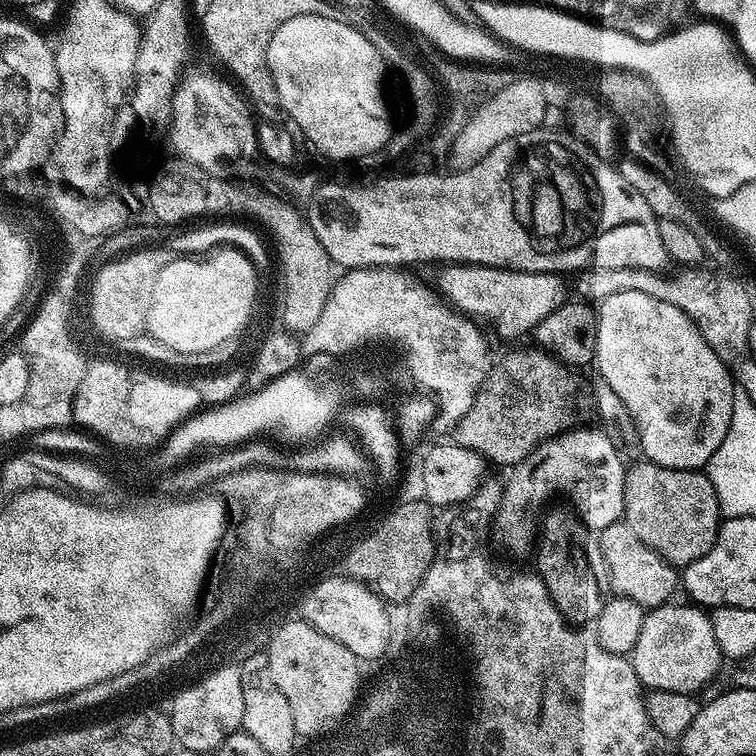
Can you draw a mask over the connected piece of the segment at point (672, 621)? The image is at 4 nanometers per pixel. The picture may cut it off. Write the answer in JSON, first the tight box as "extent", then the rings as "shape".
{"extent":[630,602,724,695],"shape":[[[669,602],[645,613],[630,659],[645,689],[693,695],[718,675],[724,657],[709,613],[694,604],[676,603]]]}

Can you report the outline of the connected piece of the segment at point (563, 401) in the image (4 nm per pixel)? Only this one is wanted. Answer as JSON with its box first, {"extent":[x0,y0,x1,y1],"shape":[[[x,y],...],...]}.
{"extent":[450,347,580,466],"shape":[[[537,347],[520,348],[517,352],[508,352],[500,361],[489,367],[486,378],[470,402],[470,410],[462,414],[456,427],[451,429],[450,436],[455,444],[466,450],[474,450],[485,461],[496,464],[515,466],[519,460],[526,458],[543,440],[549,440],[559,432],[567,432],[577,423],[576,407],[580,404],[580,380],[573,369],[561,364],[555,356]]]}

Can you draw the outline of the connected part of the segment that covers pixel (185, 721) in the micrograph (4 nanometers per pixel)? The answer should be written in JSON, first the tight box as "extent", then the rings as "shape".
{"extent":[170,663,242,754],"shape":[[[234,663],[224,664],[201,678],[197,684],[184,688],[172,700],[170,715],[174,722],[177,745],[194,754],[215,753],[230,734],[242,728],[242,674]]]}

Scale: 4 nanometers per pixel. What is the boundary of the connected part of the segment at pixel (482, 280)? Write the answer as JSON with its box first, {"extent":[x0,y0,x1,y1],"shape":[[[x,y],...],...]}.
{"extent":[436,264,566,340],"shape":[[[448,264],[441,268],[444,269],[436,276],[439,295],[457,313],[473,321],[485,320],[504,340],[535,333],[538,322],[546,314],[554,314],[566,300],[560,281],[563,279],[555,272],[515,272],[509,268],[487,268],[484,264]]]}

